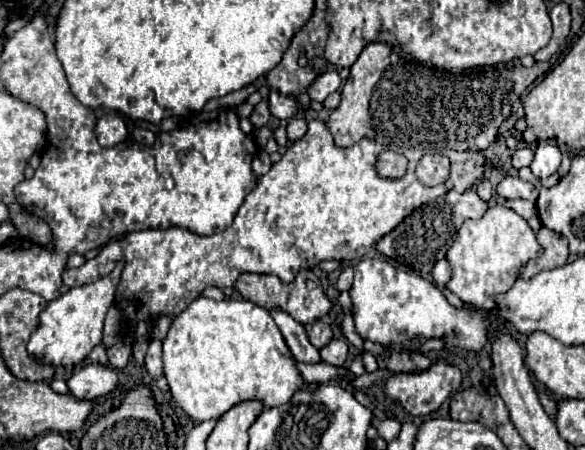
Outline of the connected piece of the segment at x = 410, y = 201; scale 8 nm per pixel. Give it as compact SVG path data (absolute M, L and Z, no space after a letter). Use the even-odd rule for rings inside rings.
M310 121L308 133L292 143L288 151L282 155L278 163L272 165L272 169L258 179L252 193L244 199L240 211L234 217L232 227L228 227L222 233L216 233L212 237L196 235L182 227L170 227L170 229L148 229L126 235L122 241L108 243L100 255L86 261L78 269L64 269L62 281L68 287L92 283L104 275L108 275L114 269L116 261L126 261L120 281L120 297L116 299L116 305L126 313L126 321L132 325L136 321L154 321L158 315L178 315L184 311L192 299L200 295L200 291L206 285L214 285L218 289L232 287L240 273L266 273L276 275L284 283L290 283L300 269L308 269L318 265L320 261L354 261L362 259L378 239L382 239L386 233L390 233L404 217L408 217L414 209L420 205L434 201L448 193L450 189L464 193L472 189L478 181L484 179L486 169L486 157L480 151L456 151L442 149L441 153L450 159L450 177L440 187L426 187L418 181L414 173L414 163L422 157L422 153L414 153L415 148L402 149L402 153L408 157L408 171L404 177L392 179L392 177L380 177L376 173L376 157L386 147L382 147L372 139L360 139L352 147L338 147L334 143L332 133L328 131L328 125L324 121Z

